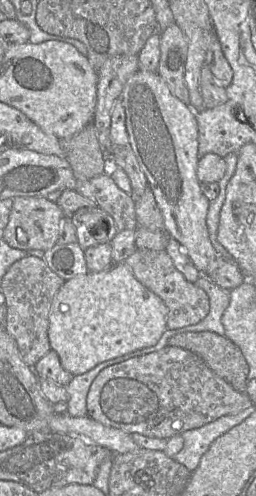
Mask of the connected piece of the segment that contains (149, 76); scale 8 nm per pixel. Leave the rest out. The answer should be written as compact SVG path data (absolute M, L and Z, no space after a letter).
M138 70L126 81L120 100L125 109L129 144L162 213L165 232L181 244L192 263L201 274L204 274L218 257L218 253L212 245L206 223L211 201L202 193L201 182L197 177L199 155L196 112L189 104L182 102L171 93L158 72Z

